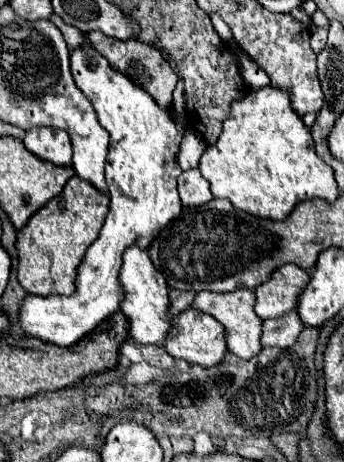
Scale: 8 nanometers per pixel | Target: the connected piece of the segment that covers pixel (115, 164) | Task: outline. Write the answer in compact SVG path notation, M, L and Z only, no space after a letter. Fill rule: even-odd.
M89 42L81 44L79 48L73 48L69 52L71 58L71 74L77 84L77 88L87 96L91 106L97 112L99 124L109 132L109 152L105 162L105 180L109 186L109 212L105 216L105 224L97 236L97 240L87 248L81 264L77 266L77 278L75 278L75 292L71 296L35 296L27 294L21 302L19 310L19 326L27 336L39 338L49 344L57 346L73 346L87 330L93 330L107 314L115 314L119 310L119 284L115 282L115 274L119 274L119 262L121 252L131 242L139 242L139 246L147 248L147 242L151 242L151 234L159 230L159 226L165 226L171 222L171 218L179 216L181 210L181 198L177 194L177 178L183 172L177 164L177 152L183 134L175 128L169 112L161 110L155 100L127 80L119 70L111 68L109 60L101 56Z

